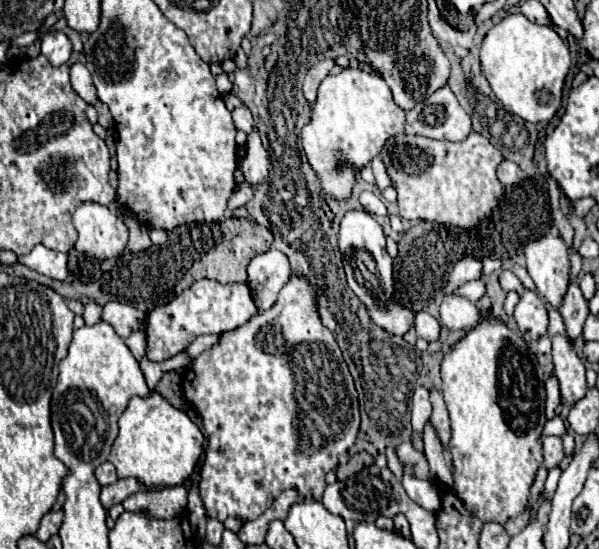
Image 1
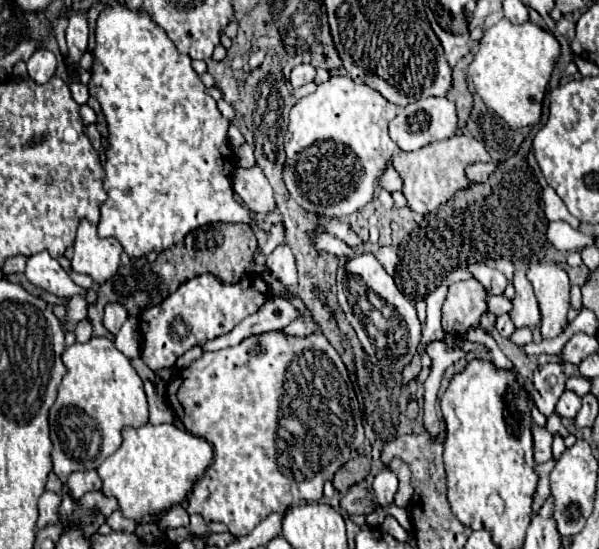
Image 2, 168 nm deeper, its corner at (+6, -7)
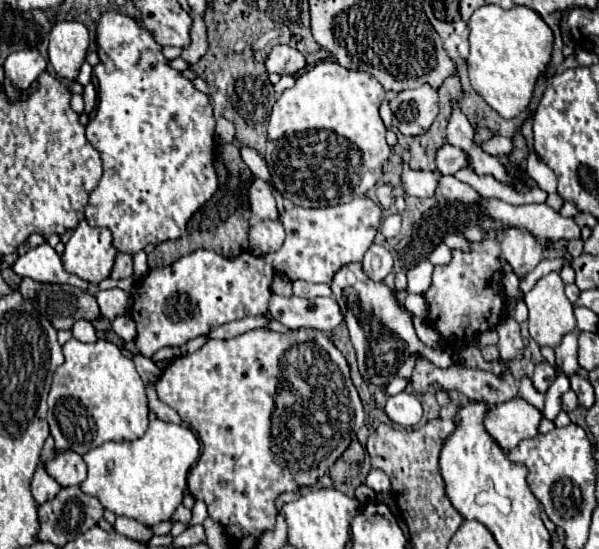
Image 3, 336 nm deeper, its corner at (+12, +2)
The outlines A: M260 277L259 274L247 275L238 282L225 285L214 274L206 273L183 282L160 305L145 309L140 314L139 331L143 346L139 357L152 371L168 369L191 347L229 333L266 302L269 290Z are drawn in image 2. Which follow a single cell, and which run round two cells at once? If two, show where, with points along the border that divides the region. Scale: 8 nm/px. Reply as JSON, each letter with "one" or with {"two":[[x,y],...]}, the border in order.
{"A":"one"}

